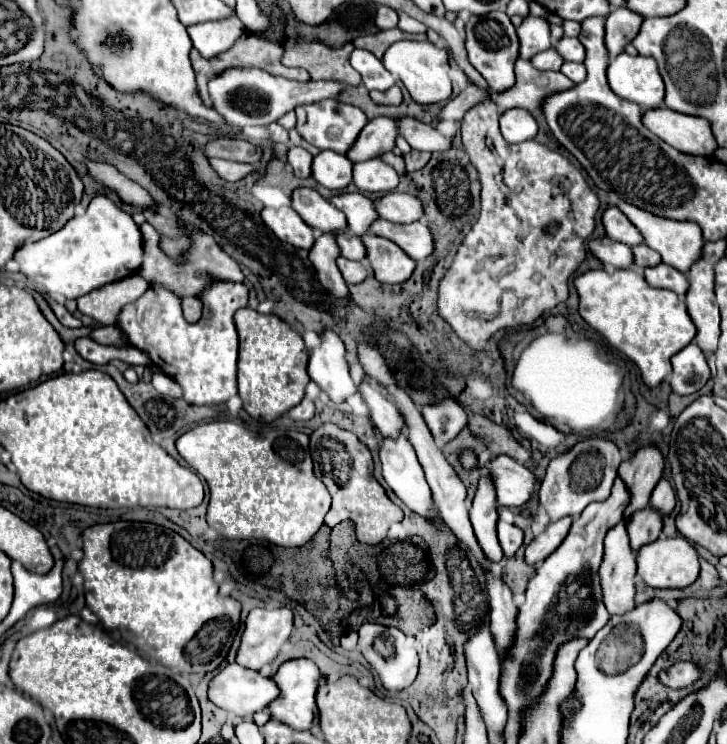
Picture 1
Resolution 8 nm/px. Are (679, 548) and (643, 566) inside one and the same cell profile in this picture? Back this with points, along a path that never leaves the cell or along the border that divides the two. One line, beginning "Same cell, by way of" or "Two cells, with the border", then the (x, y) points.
Same cell, by way of (661, 557)

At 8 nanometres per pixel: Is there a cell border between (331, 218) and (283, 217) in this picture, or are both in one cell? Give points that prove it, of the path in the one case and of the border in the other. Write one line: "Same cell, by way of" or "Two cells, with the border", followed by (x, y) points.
Two cells, with the border (291, 207), (315, 231)

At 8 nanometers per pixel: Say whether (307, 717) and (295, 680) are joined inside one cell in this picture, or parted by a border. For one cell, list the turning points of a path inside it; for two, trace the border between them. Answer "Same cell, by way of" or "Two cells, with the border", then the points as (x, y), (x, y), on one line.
Same cell, by way of (289, 689)

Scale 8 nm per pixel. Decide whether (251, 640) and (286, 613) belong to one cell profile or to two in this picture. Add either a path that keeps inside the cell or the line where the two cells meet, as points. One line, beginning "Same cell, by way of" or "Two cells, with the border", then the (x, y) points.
Same cell, by way of (271, 628)

